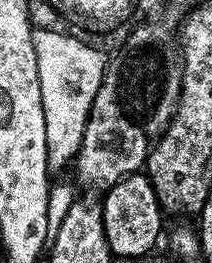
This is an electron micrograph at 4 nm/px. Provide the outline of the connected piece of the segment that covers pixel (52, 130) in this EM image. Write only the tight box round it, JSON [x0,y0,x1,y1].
[33,29,107,172]

